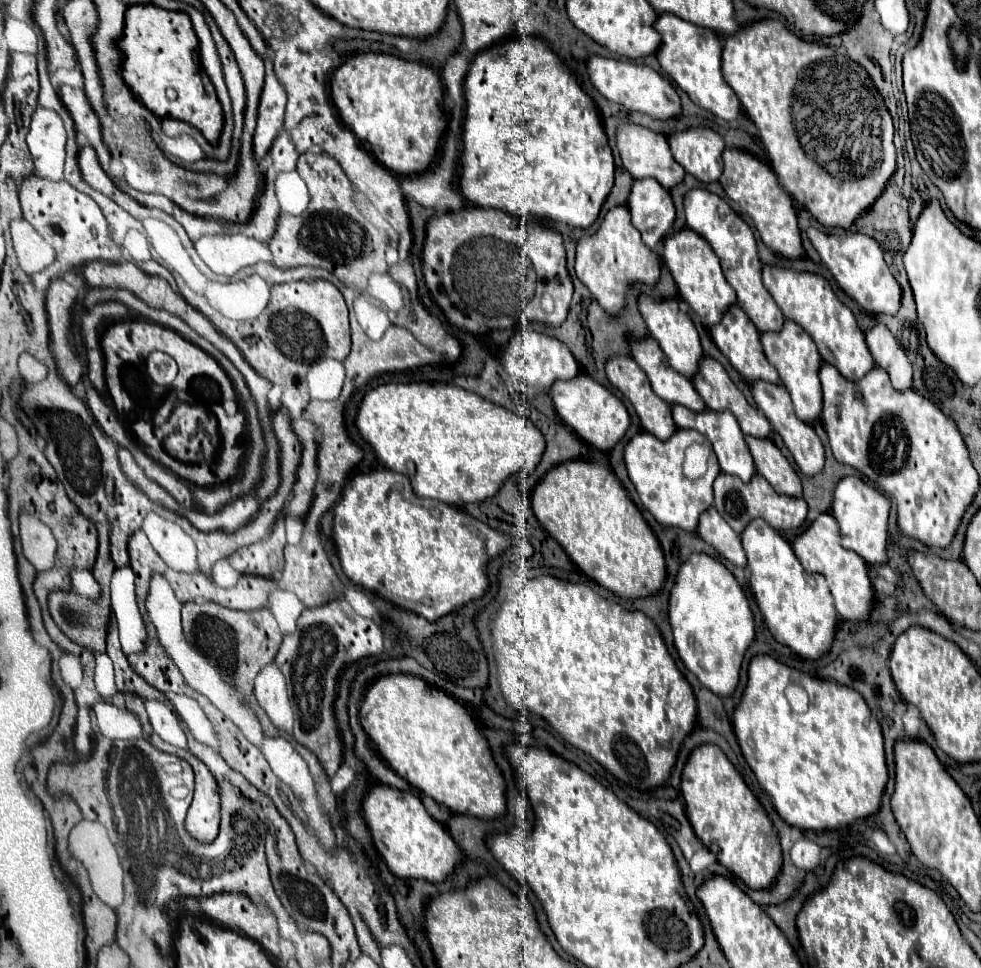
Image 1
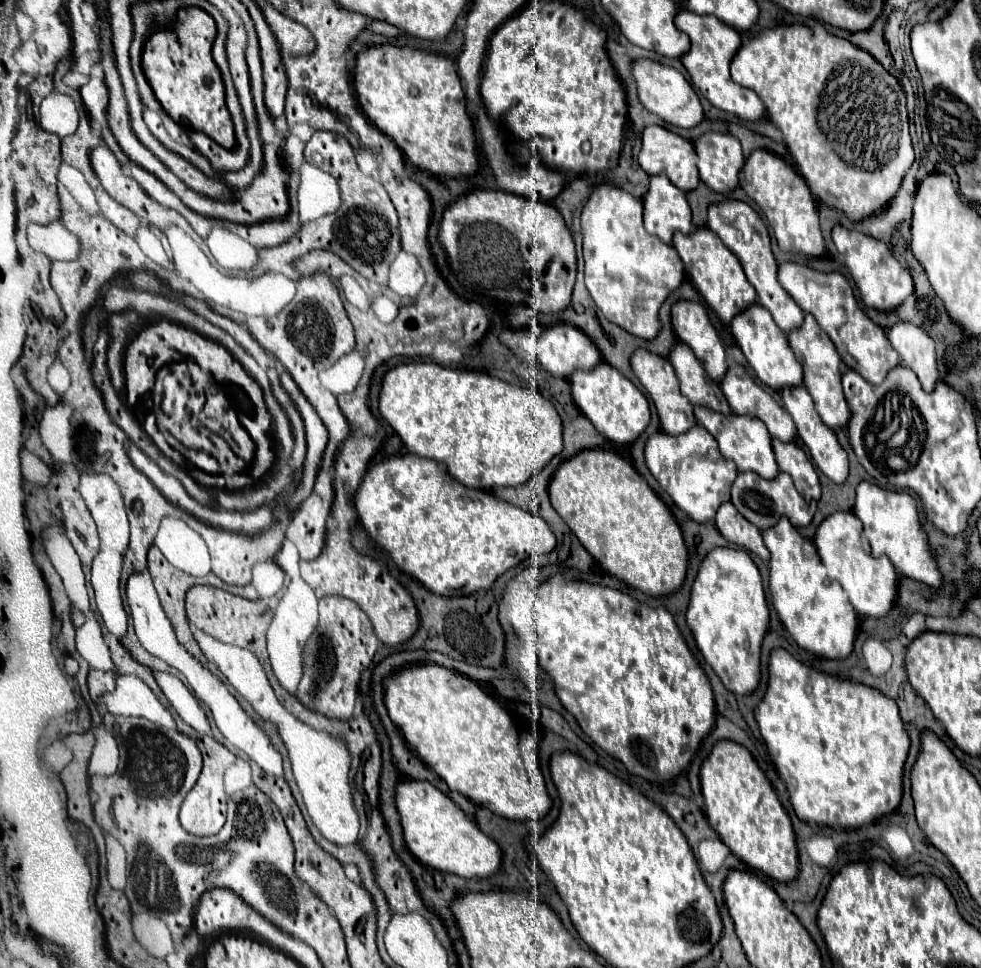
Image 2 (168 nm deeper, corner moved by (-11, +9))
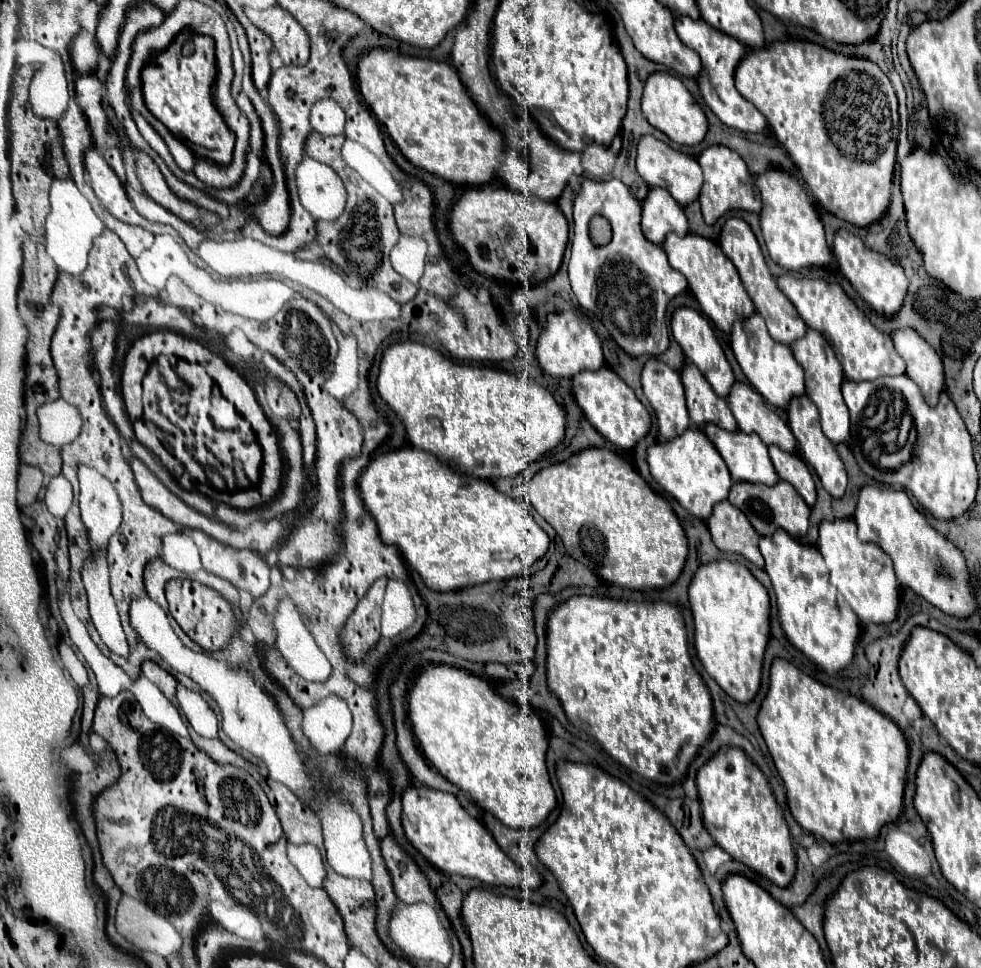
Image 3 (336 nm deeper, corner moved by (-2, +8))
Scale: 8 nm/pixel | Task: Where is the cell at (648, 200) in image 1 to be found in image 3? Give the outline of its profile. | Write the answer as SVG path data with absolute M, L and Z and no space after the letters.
M651 188L643 200L643 220L641 228L647 240L653 244L663 244L669 232L677 236L689 234L687 216L683 206L665 188Z

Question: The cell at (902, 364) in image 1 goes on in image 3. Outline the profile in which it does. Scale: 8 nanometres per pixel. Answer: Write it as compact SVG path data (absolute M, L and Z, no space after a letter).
M895 330L891 338L907 364L905 374L919 386L925 402L935 406L939 392L945 388L941 358L915 330Z

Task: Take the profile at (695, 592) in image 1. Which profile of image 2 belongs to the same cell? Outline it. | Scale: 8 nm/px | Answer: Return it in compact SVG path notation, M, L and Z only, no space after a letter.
M718 547L708 553L692 585L686 621L700 653L724 687L738 695L756 691L760 683L760 647L768 631L770 611L762 577L746 551Z

